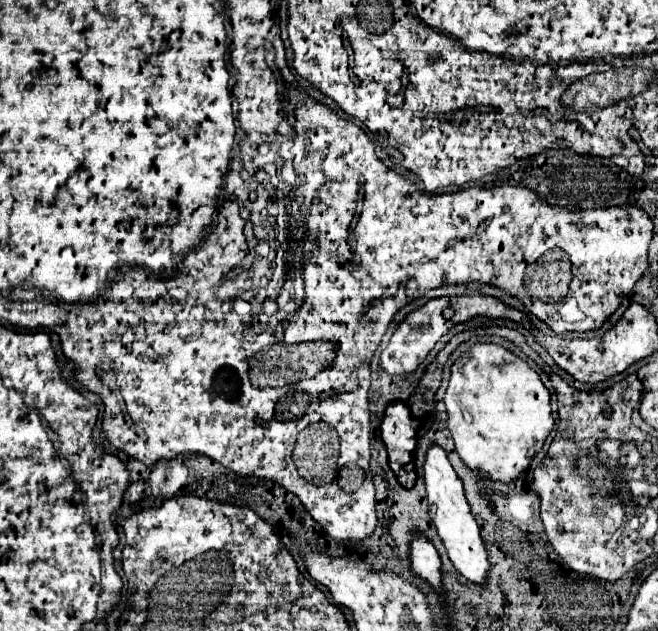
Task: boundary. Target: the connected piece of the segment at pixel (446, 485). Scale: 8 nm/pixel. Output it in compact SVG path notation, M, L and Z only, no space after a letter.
M431 444L427 450L425 464L423 464L423 478L425 478L427 500L429 500L429 516L431 516L433 524L437 526L439 538L443 540L443 544L447 548L449 560L453 562L455 570L459 574L463 574L467 580L483 584L485 574L489 570L489 562L487 562L487 550L483 546L481 534L479 534L479 524L475 522L475 518L469 512L469 504L465 500L465 492L463 492L459 476L455 474L445 450L437 444Z

